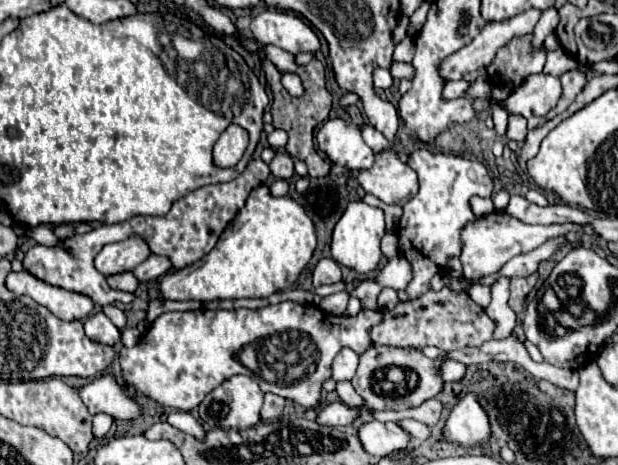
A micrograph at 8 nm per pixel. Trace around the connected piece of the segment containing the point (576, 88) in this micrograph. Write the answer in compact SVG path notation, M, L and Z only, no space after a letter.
M568 70L568 72L564 72L562 76L560 76L560 80L562 80L562 98L560 98L560 102L558 102L558 106L552 110L552 112L548 112L548 116L546 118L554 118L556 114L560 114L560 112L564 112L572 102L574 102L574 98L576 98L576 94L584 88L584 84L586 84L586 74L582 72L582 70Z

